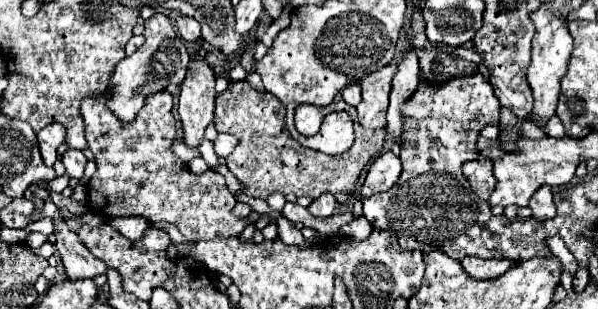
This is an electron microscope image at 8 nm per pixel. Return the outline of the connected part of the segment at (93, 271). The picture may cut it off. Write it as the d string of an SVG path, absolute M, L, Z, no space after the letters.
M44 199L42 209L34 209L30 221L40 221L40 219L52 219L54 223L54 235L56 235L56 251L62 259L64 271L70 281L78 279L94 279L96 275L106 273L106 265L98 261L84 245L78 241L78 235L66 225L64 217L56 209L56 205L50 199Z

